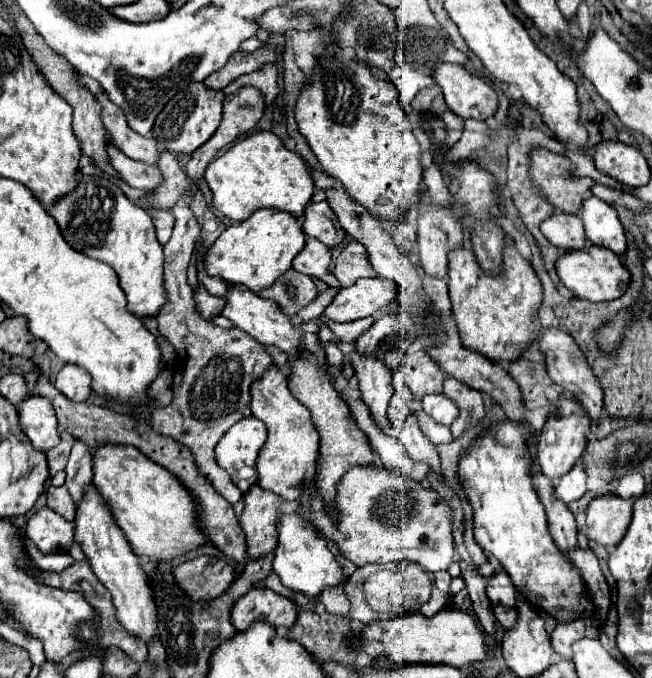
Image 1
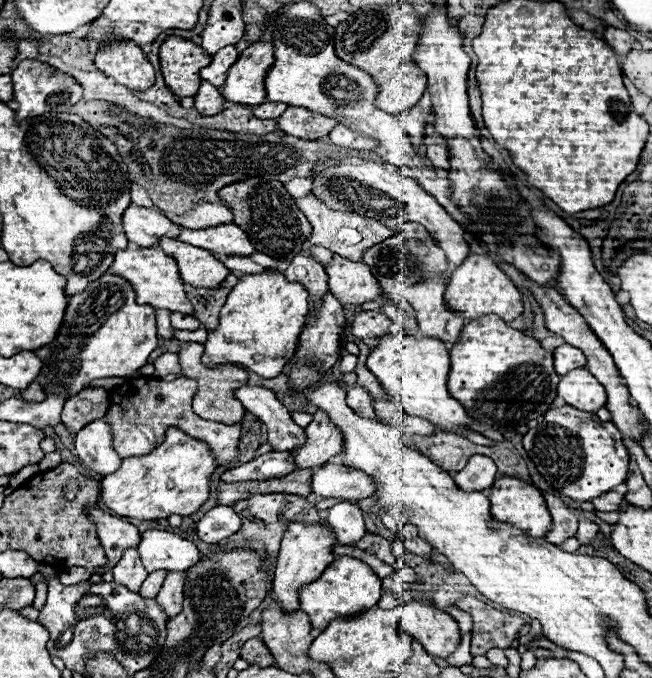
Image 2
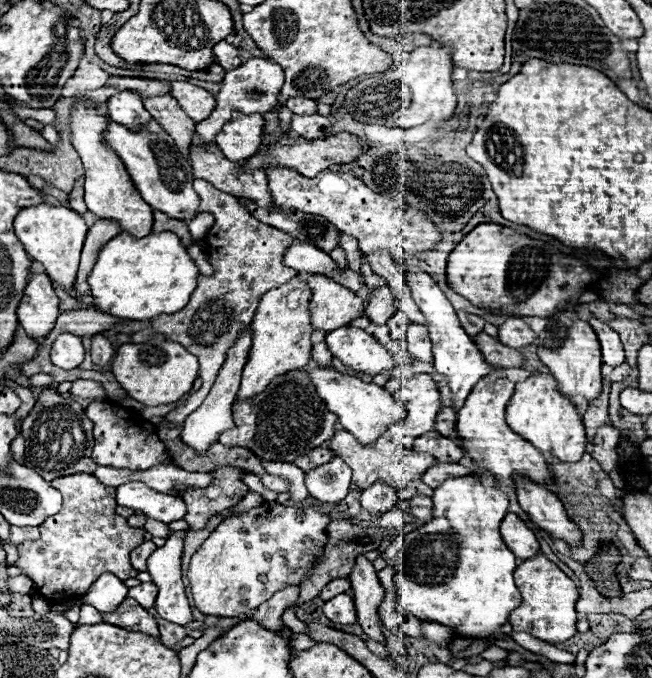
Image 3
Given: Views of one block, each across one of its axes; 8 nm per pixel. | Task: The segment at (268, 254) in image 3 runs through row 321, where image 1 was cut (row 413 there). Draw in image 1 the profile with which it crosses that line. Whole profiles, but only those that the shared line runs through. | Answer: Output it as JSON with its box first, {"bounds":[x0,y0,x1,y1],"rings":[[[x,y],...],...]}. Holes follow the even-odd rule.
{"bounds":[150,200,274,504],"rings":[[[180,200],[174,206],[172,214],[176,218],[176,224],[168,244],[164,246],[164,286],[168,290],[168,304],[158,314],[158,332],[176,348],[176,354],[180,358],[180,374],[174,376],[174,400],[164,408],[156,408],[152,412],[150,424],[152,428],[156,428],[156,432],[192,448],[200,472],[210,478],[218,494],[234,504],[240,500],[242,492],[236,488],[236,484],[232,484],[228,472],[224,472],[216,464],[214,448],[230,426],[234,426],[242,418],[252,416],[250,386],[274,364],[274,360],[270,354],[266,354],[264,346],[252,340],[252,336],[248,336],[244,330],[220,328],[196,314],[194,290],[186,280],[186,270],[200,228],[196,224],[196,218],[188,210],[186,200]]]}

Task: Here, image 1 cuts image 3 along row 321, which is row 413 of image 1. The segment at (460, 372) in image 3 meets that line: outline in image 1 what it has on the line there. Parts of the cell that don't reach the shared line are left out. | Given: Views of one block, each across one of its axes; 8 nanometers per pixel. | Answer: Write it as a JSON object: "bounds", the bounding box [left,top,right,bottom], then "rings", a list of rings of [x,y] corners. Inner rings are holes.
{"bounds":[422,394,458,426],"rings":[[[432,394],[422,398],[422,408],[428,416],[432,416],[438,424],[450,426],[454,418],[458,416],[458,408],[452,400],[448,400],[444,394]]]}

